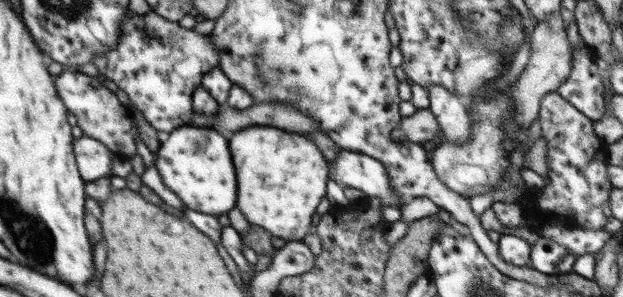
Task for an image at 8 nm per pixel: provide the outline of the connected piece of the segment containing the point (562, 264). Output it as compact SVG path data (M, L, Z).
M541 236L531 245L530 263L532 267L545 274L565 274L573 271L578 256L555 241Z

